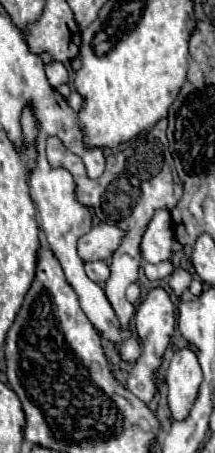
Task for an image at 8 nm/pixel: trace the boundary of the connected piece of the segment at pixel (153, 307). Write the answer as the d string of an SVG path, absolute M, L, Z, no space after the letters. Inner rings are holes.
M155 287L145 295L145 299L139 303L139 307L135 311L135 327L137 327L137 335L141 341L141 357L135 361L135 365L129 373L127 389L133 395L137 395L141 401L149 403L157 393L157 371L163 365L163 355L165 355L171 335L175 331L175 305L165 289Z

